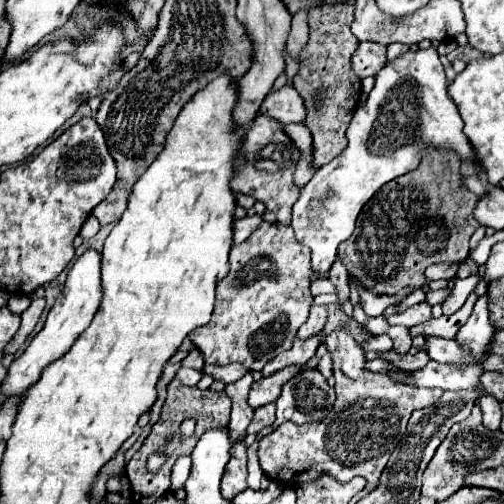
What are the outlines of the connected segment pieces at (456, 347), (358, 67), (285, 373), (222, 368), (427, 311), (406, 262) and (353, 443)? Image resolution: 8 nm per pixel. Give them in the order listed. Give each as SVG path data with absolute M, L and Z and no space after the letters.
M427 335L427 353L433 361L439 363L453 363L453 365L463 365L463 363L475 363L477 359L463 349L457 341L453 339L443 339L443 337L435 337L435 335Z
M359 43L359 49L353 55L353 71L357 77L369 77L369 75L377 75L383 65L387 63L385 59L385 45L379 43Z
M289 365L287 369L281 369L279 373L273 373L271 377L265 377L261 381L255 381L251 385L251 391L249 391L249 399L247 403L257 409L261 405L267 405L267 403L273 403L279 393L281 393L281 387L295 375L295 373L301 373L303 369L307 367L297 367L297 365Z
M237 363L235 365L203 365L201 371L205 375L211 375L213 379L223 381L223 383L235 383L247 373L247 369L243 365L237 365Z
M427 301L409 307L409 309L407 309L405 313L401 313L401 315L389 315L389 317L387 317L387 321L389 321L391 325L423 323L423 321L427 321L427 319L431 319L431 305L429 305Z
M431 147L415 171L393 179L363 207L353 235L339 245L337 257L369 291L377 295L397 295L407 287L417 291L427 285L427 265L467 259L469 237L481 227L473 217L479 197L461 185L459 165L459 157Z
M345 327L325 335L323 343L333 357L337 401L327 419L321 423L295 425L287 421L271 433L263 435L259 439L261 469L273 481L279 481L285 487L313 481L321 475L321 471L331 473L341 483L361 475L369 481L369 485L377 485L391 451L405 433L411 411L435 405L443 391L397 383L385 373L367 371L363 349L355 343L353 337L347 335Z

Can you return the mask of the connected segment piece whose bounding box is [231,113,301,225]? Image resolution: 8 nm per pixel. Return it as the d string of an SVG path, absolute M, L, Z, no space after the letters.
M259 113L245 133L243 153L247 155L247 161L237 169L237 173L231 181L231 189L235 193L245 193L245 195L255 197L257 201L263 201L267 205L267 209L271 213L275 213L275 217L281 225L289 225L291 207L301 193L299 185L295 185L295 181L293 181L293 173L301 159L299 149L295 149L295 145L291 145L291 137L287 137L287 133L283 133L283 125L279 121L273 121L271 117L263 117Z

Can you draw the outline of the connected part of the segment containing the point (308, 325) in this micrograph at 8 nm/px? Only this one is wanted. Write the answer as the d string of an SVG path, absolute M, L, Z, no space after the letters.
M313 305L309 319L299 327L297 337L307 339L311 335L319 335L327 323L327 305Z

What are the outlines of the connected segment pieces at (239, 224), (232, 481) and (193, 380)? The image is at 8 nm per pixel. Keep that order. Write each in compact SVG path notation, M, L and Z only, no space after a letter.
M253 215L253 217L245 217L245 219L235 221L233 243L235 243L235 245L241 245L261 223L263 223L263 217L261 217L261 215Z
M237 441L231 449L231 459L227 463L227 473L223 473L221 493L225 499L247 489L247 447L245 441Z
M179 369L177 371L177 379L183 383L183 385L197 385L197 381L203 377L201 371L197 369Z

